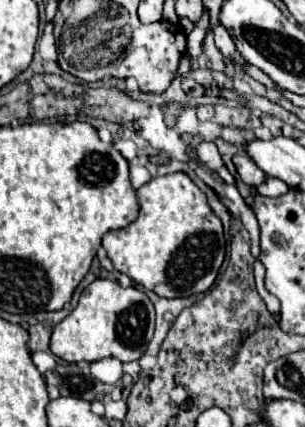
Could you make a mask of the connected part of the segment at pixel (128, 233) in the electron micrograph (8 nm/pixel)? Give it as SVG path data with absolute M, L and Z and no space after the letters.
M171 173L163 177L155 177L137 189L139 201L139 217L121 231L109 231L103 237L103 247L113 267L125 275L129 275L137 285L157 293L159 297L191 297L197 293L205 293L217 279L219 267L225 259L225 237L223 225L219 217L211 211L205 193L185 175Z

